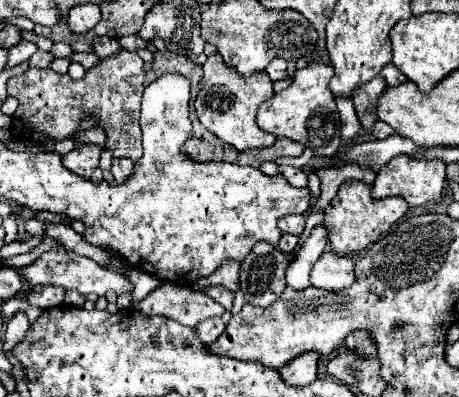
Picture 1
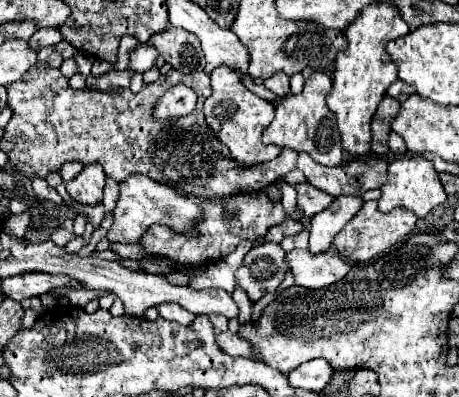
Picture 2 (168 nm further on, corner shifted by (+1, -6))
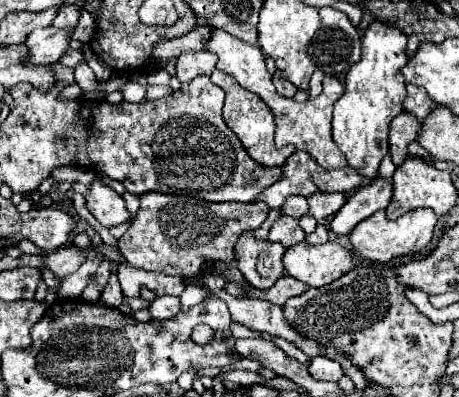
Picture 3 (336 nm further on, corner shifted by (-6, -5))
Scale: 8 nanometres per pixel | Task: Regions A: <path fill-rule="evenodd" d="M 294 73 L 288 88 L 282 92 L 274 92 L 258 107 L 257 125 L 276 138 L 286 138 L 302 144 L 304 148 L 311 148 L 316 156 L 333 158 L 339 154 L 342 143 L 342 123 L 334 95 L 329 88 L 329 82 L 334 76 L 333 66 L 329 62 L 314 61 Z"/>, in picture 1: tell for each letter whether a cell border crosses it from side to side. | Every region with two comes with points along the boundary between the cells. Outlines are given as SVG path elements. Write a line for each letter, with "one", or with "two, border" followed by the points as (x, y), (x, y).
A: one

